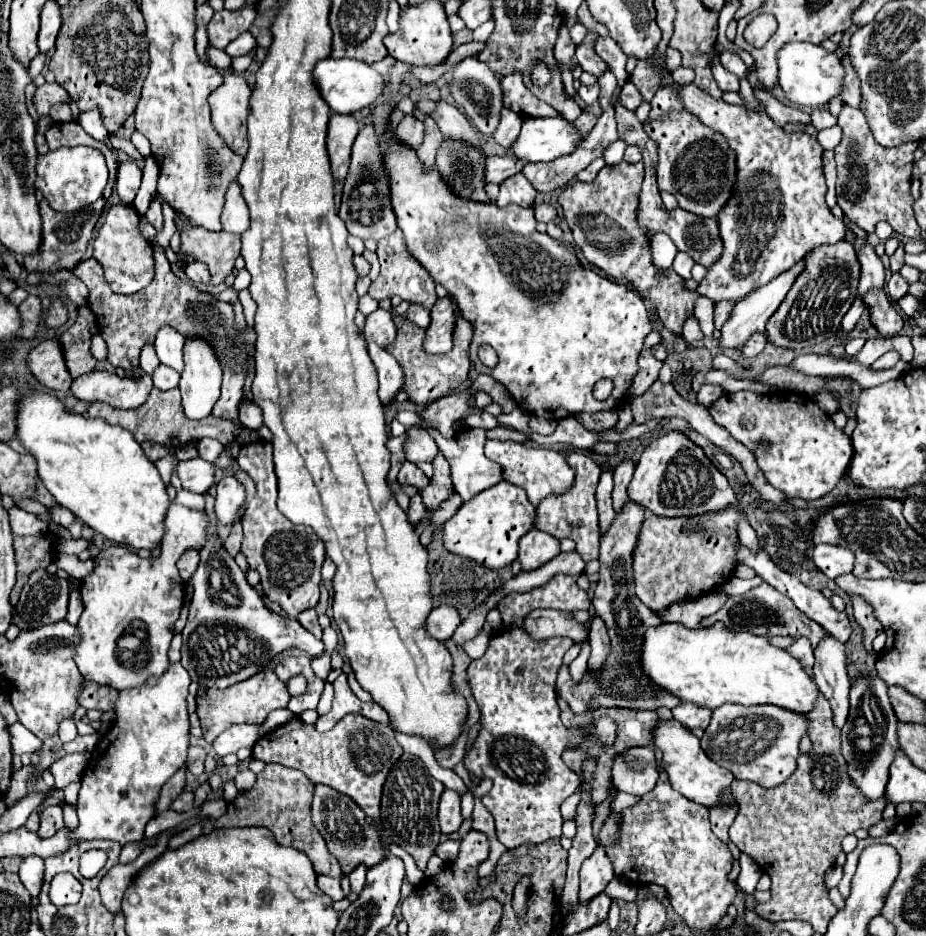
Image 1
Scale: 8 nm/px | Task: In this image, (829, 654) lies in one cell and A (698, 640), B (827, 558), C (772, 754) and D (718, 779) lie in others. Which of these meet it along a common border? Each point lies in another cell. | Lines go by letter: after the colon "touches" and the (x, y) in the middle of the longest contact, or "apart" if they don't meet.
A: touches (816, 684)
B: apart
C: apart
D: apart

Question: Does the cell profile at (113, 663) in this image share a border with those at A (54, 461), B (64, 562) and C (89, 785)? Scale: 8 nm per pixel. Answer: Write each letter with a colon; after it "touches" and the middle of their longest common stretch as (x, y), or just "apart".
A: touches (165, 524)
B: touches (92, 570)
C: touches (146, 680)

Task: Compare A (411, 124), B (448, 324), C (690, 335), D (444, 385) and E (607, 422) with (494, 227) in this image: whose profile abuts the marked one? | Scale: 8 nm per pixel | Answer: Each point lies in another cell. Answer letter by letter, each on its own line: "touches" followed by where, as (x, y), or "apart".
A: touches (403, 143)
B: touches (453, 302)
C: apart
D: touches (472, 336)
E: touches (597, 411)

